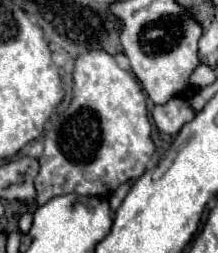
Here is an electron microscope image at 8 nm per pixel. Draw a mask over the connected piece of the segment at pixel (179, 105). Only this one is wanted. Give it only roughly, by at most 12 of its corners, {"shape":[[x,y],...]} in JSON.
{"shape":[[191,92],[155,106],[153,120],[161,132],[177,134],[195,112]]}

